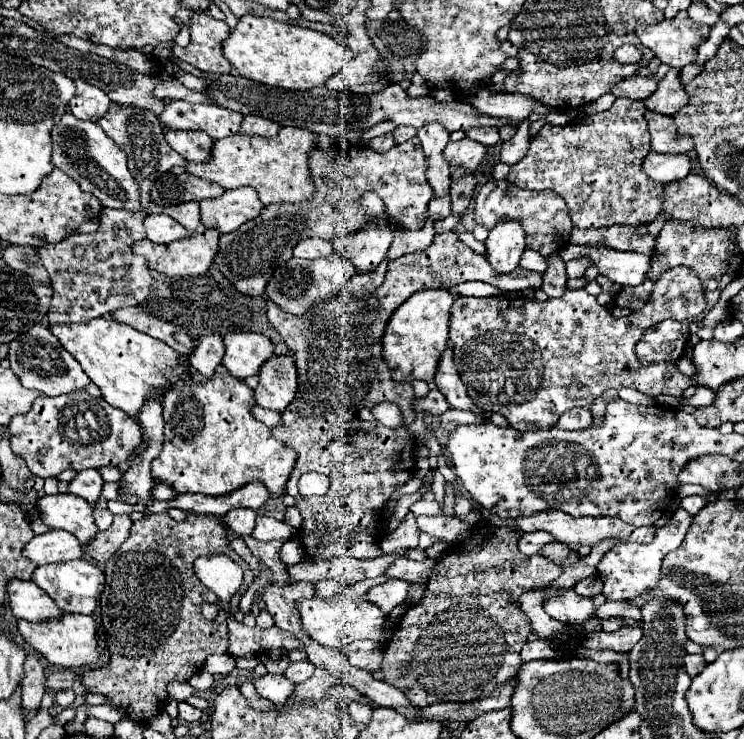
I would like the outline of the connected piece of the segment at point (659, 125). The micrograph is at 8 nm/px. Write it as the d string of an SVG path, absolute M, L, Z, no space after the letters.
M646 111L644 119L652 135L652 151L656 153L688 153L694 145L688 135L678 135L676 123L672 117L662 113Z

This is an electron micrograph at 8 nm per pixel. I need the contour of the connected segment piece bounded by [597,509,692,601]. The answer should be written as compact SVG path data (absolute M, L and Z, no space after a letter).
M678 509L672 513L672 517L668 519L666 525L662 525L656 533L656 539L650 545L640 545L640 543L618 543L614 545L600 561L597 566L598 577L604 583L604 597L608 601L630 601L638 595L642 595L644 591L650 591L650 587L654 587L654 583L658 583L658 575L660 575L660 565L662 559L668 551L674 551L686 531L690 529L692 523L692 515L684 509Z

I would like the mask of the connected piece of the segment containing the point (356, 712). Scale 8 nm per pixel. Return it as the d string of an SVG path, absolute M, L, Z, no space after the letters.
M352 703L352 705L348 705L346 711L348 711L350 717L352 717L354 721L358 721L358 723L366 723L366 721L370 721L370 715L372 715L372 709L370 709L370 707L364 707L364 705L360 705L360 703Z

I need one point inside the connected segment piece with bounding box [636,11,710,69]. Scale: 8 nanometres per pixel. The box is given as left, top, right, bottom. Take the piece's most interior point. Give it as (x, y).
(674, 41)

